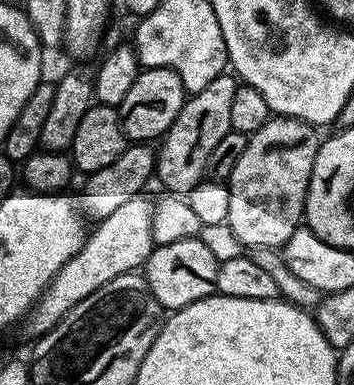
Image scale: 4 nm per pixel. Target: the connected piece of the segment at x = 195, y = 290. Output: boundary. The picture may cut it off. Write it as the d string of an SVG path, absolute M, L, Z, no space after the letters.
M200 237L179 239L179 243L158 245L143 266L145 282L161 304L162 310L176 311L217 292L217 267L219 262Z

